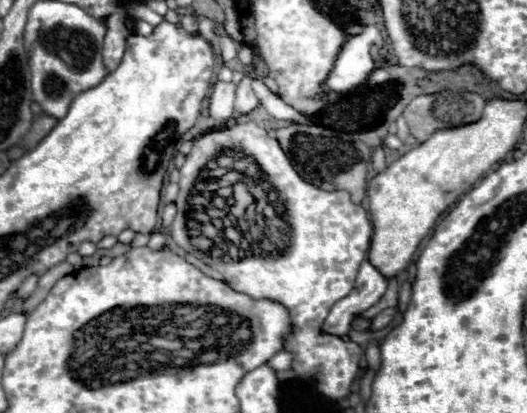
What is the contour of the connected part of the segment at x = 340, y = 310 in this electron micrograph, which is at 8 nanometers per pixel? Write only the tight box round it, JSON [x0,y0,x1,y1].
[322,260,388,338]

